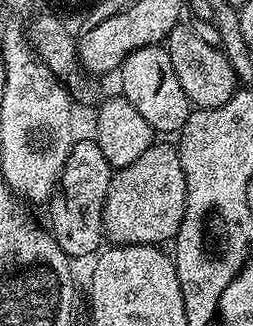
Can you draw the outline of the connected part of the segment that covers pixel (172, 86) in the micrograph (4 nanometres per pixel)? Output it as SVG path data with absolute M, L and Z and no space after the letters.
M166 46L142 47L129 53L117 72L117 78L123 86L122 98L127 99L145 121L149 121L152 132L182 131L193 108L185 97L185 89L181 89L181 81L177 81L177 72L173 70L173 61L169 61Z

